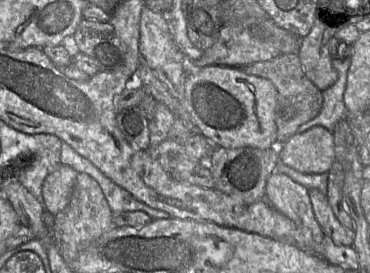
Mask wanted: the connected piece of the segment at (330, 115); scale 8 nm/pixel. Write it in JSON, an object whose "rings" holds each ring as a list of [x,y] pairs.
{"rings":[[[350,57],[332,59],[332,65],[338,73],[338,79],[332,86],[322,91],[323,105],[319,114],[312,120],[302,124],[297,133],[308,131],[314,126],[323,126],[332,132],[339,121],[348,119],[348,111],[345,107],[343,96],[350,63]]]}

